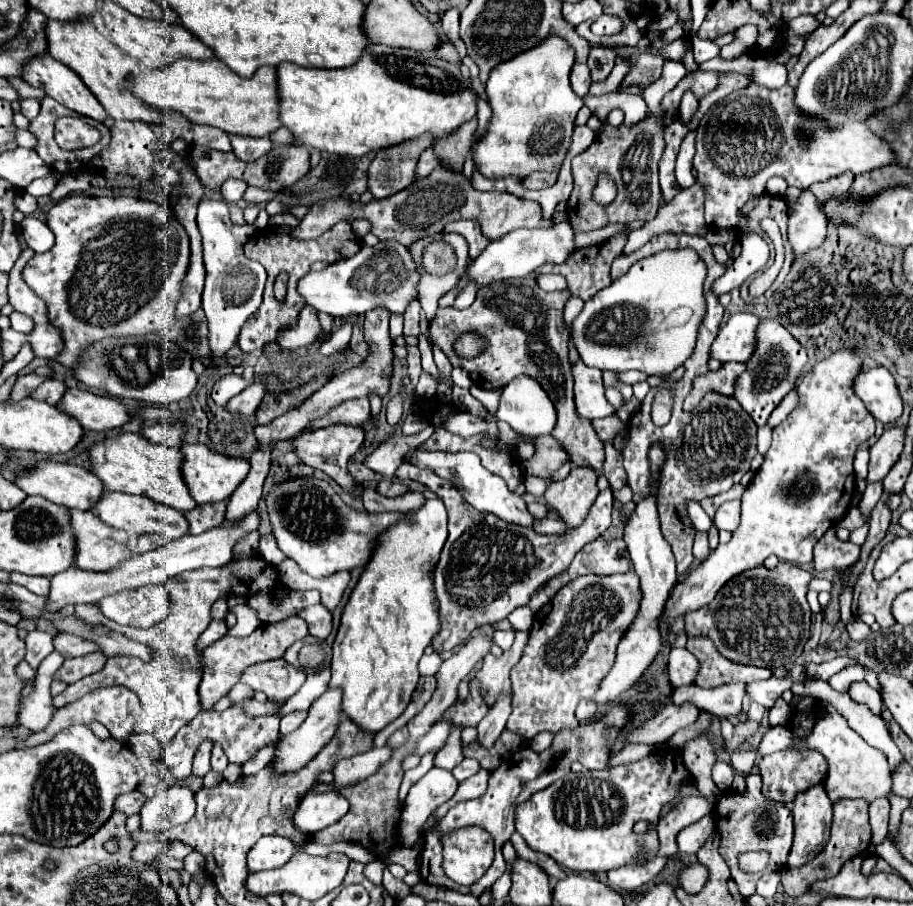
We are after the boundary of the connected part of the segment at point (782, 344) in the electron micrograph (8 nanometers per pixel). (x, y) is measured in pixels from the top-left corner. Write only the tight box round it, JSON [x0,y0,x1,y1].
[734,319,806,427]

